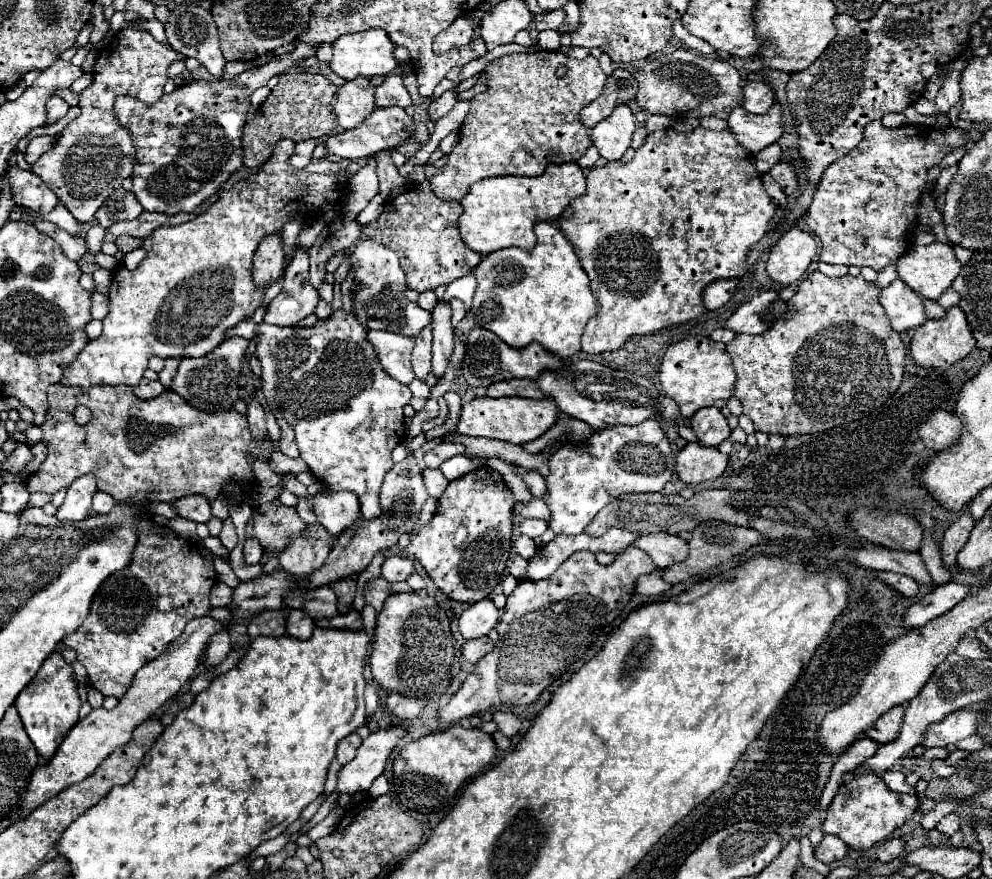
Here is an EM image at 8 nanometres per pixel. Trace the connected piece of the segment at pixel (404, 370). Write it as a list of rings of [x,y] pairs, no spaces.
[[[372,329],[368,330],[367,337],[374,344],[384,370],[402,384],[410,384],[414,380],[414,372],[410,366],[414,340],[404,334]]]

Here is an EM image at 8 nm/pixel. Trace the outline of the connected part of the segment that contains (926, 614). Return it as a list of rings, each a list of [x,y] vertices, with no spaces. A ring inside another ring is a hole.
[[[948,582],[944,586],[936,586],[936,590],[932,590],[918,604],[908,608],[908,612],[904,616],[906,628],[924,626],[926,622],[938,618],[940,614],[952,610],[960,600],[964,600],[970,594],[970,590],[972,590],[970,584],[958,584],[958,582]]]

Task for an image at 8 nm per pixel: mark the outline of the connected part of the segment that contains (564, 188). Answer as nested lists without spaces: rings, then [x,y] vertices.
[[[576,162],[550,164],[540,176],[498,176],[480,180],[470,186],[468,194],[460,200],[464,212],[458,222],[462,242],[486,256],[502,248],[524,248],[530,250],[536,244],[534,226],[542,220],[554,222],[560,218],[564,208],[578,196],[586,194],[586,178]]]

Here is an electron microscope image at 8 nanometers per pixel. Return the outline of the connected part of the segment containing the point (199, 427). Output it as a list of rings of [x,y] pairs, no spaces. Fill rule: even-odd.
[[[50,386],[50,390],[48,390],[48,404],[50,404],[50,410],[48,410],[46,422],[44,422],[44,426],[42,426],[42,430],[44,430],[44,442],[46,442],[46,446],[48,446],[48,458],[46,458],[44,464],[26,480],[28,492],[56,494],[58,490],[68,488],[78,476],[82,476],[82,474],[94,474],[96,480],[98,480],[98,490],[110,494],[116,502],[132,502],[132,504],[140,504],[140,502],[144,502],[144,500],[148,500],[148,502],[174,502],[174,500],[178,500],[178,498],[182,498],[182,496],[192,496],[192,494],[200,494],[200,496],[208,498],[210,502],[214,502],[214,500],[222,494],[222,486],[224,486],[224,484],[230,484],[230,482],[238,484],[244,492],[254,490],[254,488],[256,488],[256,476],[254,476],[254,472],[252,472],[252,462],[250,462],[250,458],[268,462],[270,456],[272,456],[272,452],[274,452],[274,442],[272,442],[272,440],[258,442],[258,440],[252,438],[250,428],[248,428],[248,420],[246,420],[244,414],[240,414],[240,412],[236,412],[236,410],[214,412],[214,414],[210,414],[210,412],[200,412],[200,410],[196,410],[196,408],[190,408],[190,404],[188,404],[184,398],[180,398],[176,392],[172,392],[172,390],[166,390],[166,392],[162,392],[160,396],[152,398],[152,400],[140,400],[140,398],[134,396],[134,392],[132,392],[130,386],[92,386],[90,390],[64,388],[64,386],[60,386],[60,388],[56,390],[56,386]],[[80,404],[92,410],[92,418],[90,418],[90,422],[84,424],[84,426],[78,426],[78,424],[74,422],[74,416],[72,416],[72,414],[74,414],[74,408],[80,406]]]

